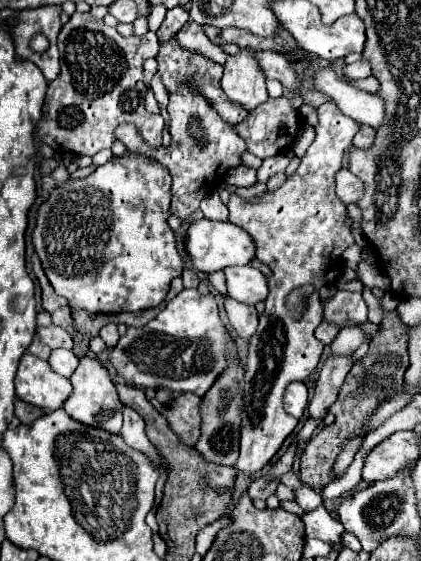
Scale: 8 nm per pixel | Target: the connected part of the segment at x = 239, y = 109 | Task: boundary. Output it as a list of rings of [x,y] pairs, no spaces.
[[[172,39],[172,41],[160,45],[160,53],[158,53],[156,61],[158,61],[158,75],[162,77],[162,81],[164,81],[164,85],[166,85],[168,91],[176,91],[178,85],[186,83],[188,87],[200,91],[200,93],[210,101],[210,105],[212,105],[212,107],[222,115],[224,121],[234,123],[234,125],[240,123],[240,121],[248,115],[248,109],[244,109],[242,105],[236,105],[234,101],[228,101],[226,95],[224,95],[224,91],[220,89],[222,65],[218,65],[218,63],[206,59],[206,57],[200,55],[200,53],[192,53],[192,51],[182,49],[182,47],[178,45],[176,39]]]

